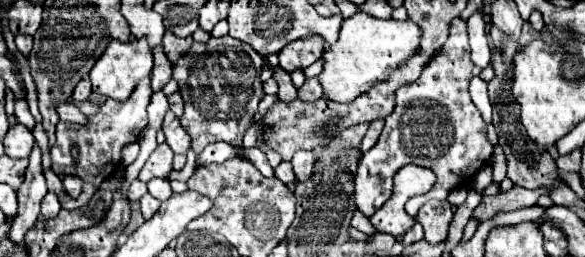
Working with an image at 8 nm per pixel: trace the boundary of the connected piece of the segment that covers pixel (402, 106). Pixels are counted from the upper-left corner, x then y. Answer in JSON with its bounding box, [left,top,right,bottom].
[354,17,492,217]

